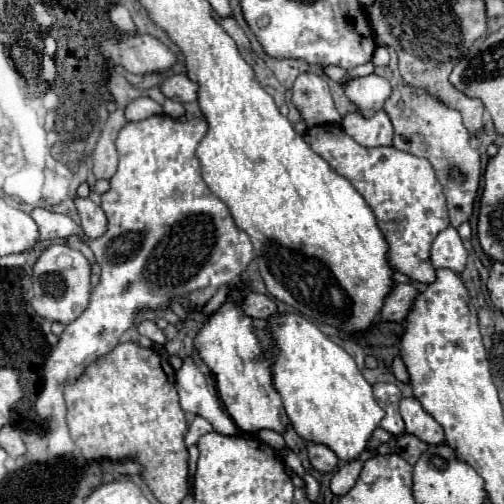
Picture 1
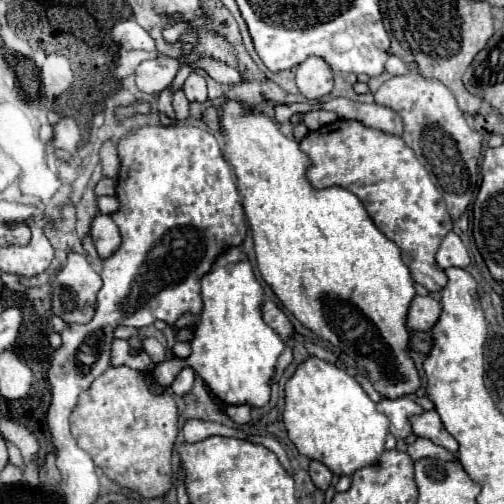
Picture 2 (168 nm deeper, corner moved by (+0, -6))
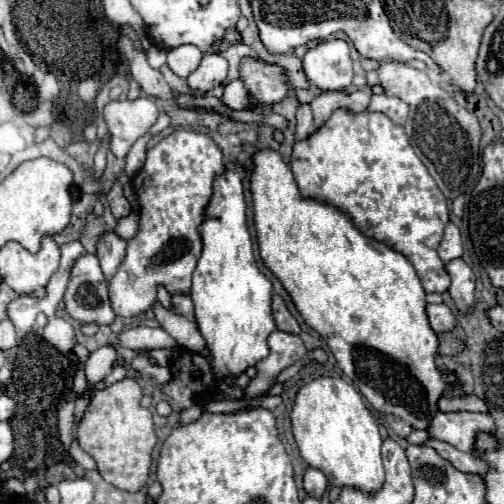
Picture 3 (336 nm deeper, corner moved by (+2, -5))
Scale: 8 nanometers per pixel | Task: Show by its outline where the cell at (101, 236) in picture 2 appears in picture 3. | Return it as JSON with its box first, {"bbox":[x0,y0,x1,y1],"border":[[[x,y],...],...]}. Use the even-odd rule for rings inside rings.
{"bbox":[97,233,127,279],"border":[[[105,233],[97,245],[97,259],[101,263],[101,269],[105,273],[107,279],[111,279],[119,265],[125,259],[125,251],[127,251],[127,243],[123,239],[119,239],[115,233]]]}

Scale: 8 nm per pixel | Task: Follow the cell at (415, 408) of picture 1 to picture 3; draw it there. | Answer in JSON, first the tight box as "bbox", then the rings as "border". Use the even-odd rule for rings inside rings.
{"bbox":[429,413,495,453],"border":[[[437,413],[431,421],[429,433],[433,439],[451,443],[459,451],[475,453],[475,439],[479,433],[495,435],[495,421],[485,413]]]}

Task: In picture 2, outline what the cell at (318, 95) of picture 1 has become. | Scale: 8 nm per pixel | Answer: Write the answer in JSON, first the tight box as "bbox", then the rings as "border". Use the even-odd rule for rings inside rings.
{"bbox":[297,58,333,100],"border":[[[309,58],[297,68],[297,88],[307,100],[321,100],[333,90],[333,72],[321,58]]]}

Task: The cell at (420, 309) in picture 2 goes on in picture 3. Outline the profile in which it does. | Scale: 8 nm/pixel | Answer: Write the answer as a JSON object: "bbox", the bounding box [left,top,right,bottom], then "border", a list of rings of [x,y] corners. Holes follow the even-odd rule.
{"bbox":[427,303,457,333],"border":[[[445,303],[443,305],[427,305],[427,315],[429,315],[431,329],[435,333],[453,331],[455,325],[457,325],[457,319],[455,319],[453,311]]]}

